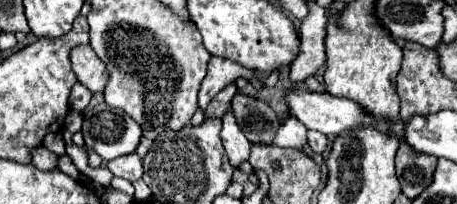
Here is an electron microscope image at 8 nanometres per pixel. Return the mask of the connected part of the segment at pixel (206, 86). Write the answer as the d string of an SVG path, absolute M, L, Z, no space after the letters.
M212 57L210 63L208 63L208 75L204 77L204 83L200 87L200 93L198 93L198 103L202 109L206 109L206 105L210 103L210 99L214 95L218 95L226 85L234 83L238 77L246 77L246 79L252 79L252 71L230 61L230 59L224 59L224 57Z

